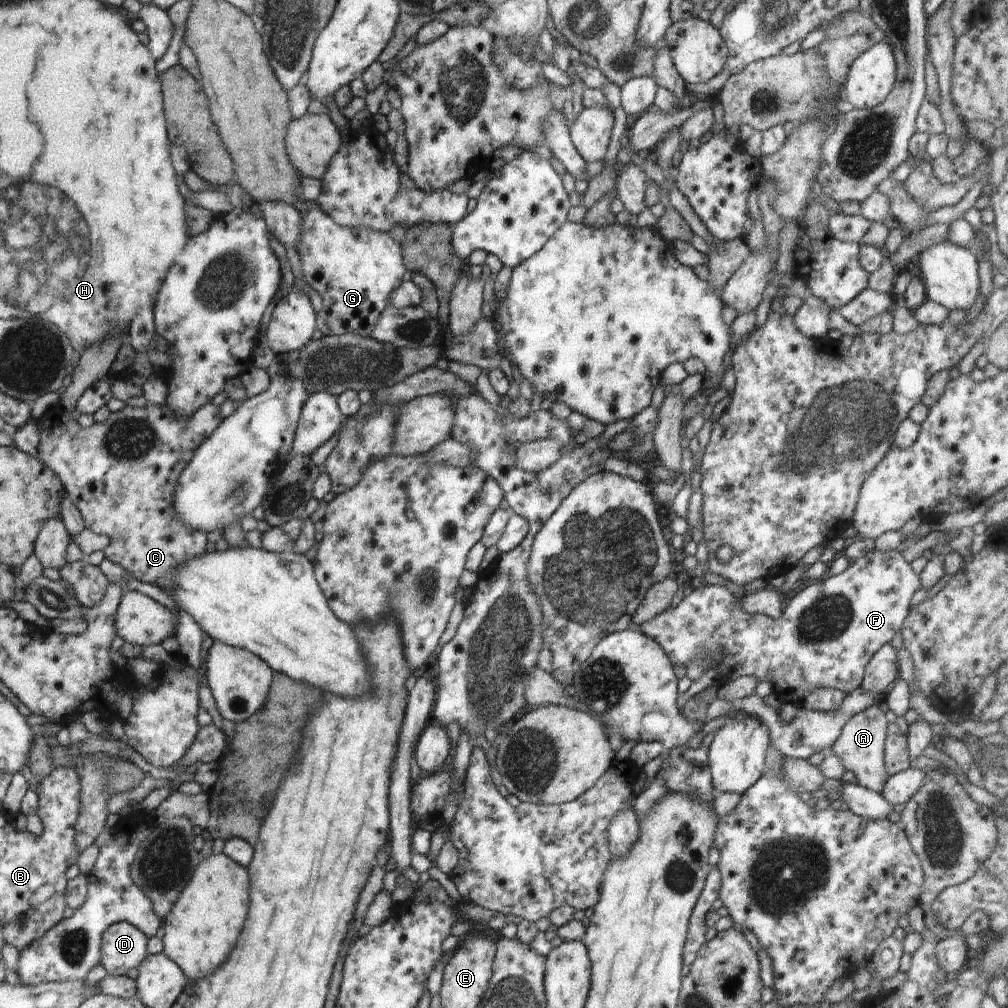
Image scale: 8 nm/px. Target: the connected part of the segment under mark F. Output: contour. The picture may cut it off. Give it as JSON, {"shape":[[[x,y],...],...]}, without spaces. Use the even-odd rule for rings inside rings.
{"shape":[[[873,549],[852,560],[842,573],[829,573],[821,581],[806,586],[790,600],[780,618],[773,619],[762,613],[748,614],[740,608],[737,594],[724,586],[706,583],[704,588],[685,596],[676,608],[668,607],[639,624],[637,629],[655,640],[673,665],[687,666],[696,654],[708,650],[710,655],[706,660],[711,663],[709,667],[718,672],[719,685],[744,675],[755,676],[759,682],[769,680],[781,702],[801,706],[802,698],[817,688],[830,687],[848,694],[860,687],[868,661],[901,630],[911,608],[910,599],[920,588],[919,575],[912,571],[901,553]]]}

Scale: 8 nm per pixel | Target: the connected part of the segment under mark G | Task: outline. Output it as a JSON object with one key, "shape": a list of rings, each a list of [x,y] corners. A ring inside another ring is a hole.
{"shape":[[[312,209],[302,213],[302,224],[296,250],[301,260],[302,274],[306,284],[320,294],[322,308],[316,313],[317,328],[323,335],[354,333],[370,337],[380,313],[388,306],[391,292],[408,278],[399,241],[388,233],[381,233],[366,227],[348,228],[338,226],[322,210]]]}

